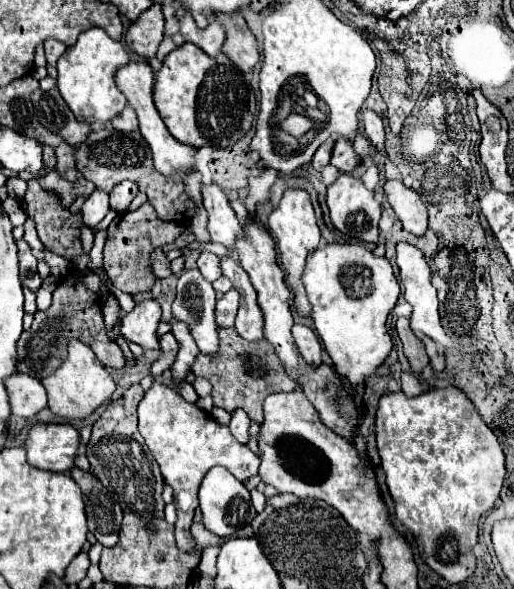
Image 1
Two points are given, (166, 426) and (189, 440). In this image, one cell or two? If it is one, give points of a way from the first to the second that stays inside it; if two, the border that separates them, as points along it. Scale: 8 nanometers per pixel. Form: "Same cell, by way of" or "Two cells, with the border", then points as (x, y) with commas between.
Same cell, by way of (166, 428)

